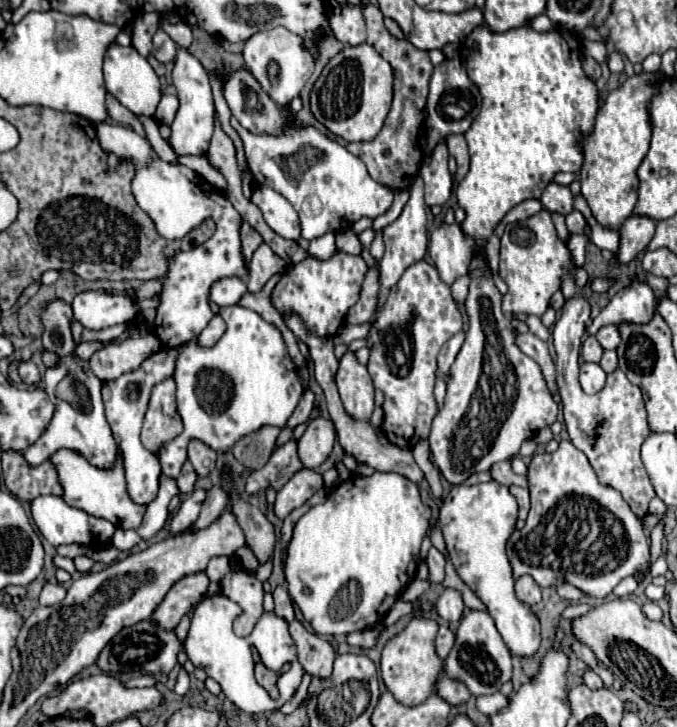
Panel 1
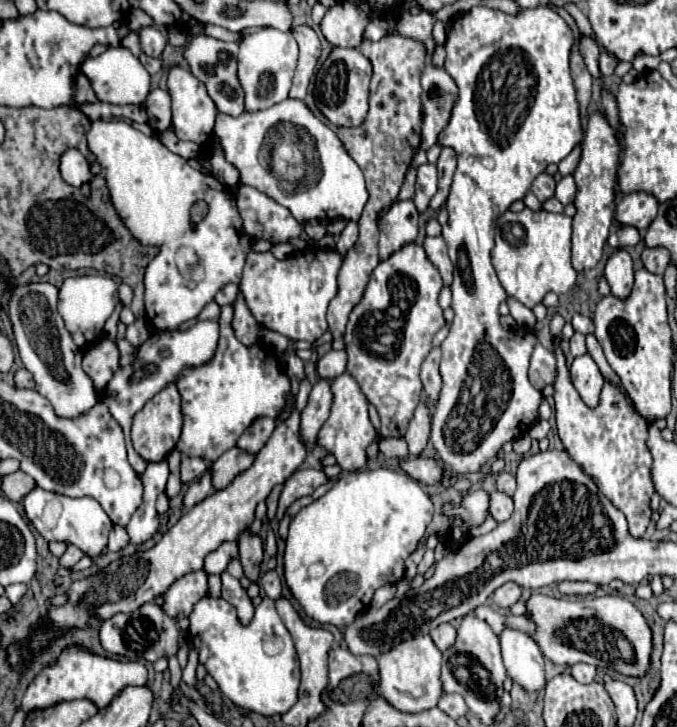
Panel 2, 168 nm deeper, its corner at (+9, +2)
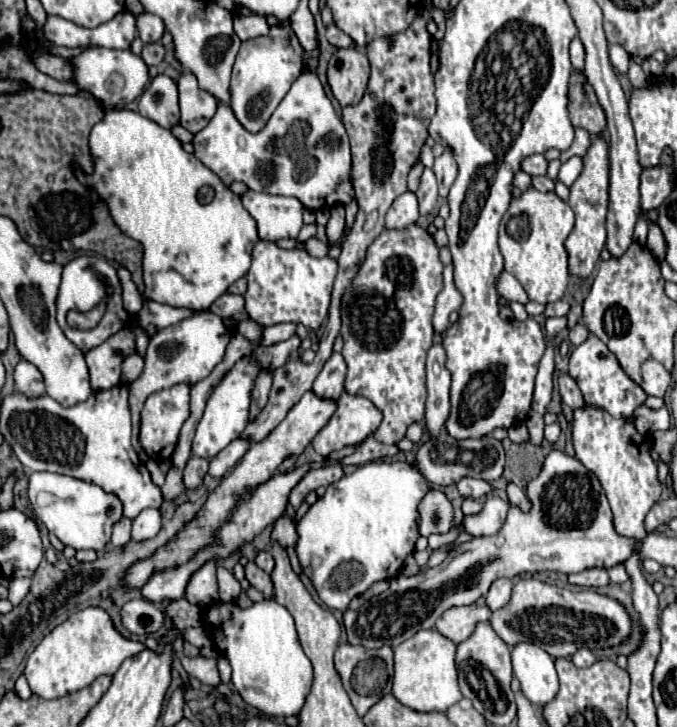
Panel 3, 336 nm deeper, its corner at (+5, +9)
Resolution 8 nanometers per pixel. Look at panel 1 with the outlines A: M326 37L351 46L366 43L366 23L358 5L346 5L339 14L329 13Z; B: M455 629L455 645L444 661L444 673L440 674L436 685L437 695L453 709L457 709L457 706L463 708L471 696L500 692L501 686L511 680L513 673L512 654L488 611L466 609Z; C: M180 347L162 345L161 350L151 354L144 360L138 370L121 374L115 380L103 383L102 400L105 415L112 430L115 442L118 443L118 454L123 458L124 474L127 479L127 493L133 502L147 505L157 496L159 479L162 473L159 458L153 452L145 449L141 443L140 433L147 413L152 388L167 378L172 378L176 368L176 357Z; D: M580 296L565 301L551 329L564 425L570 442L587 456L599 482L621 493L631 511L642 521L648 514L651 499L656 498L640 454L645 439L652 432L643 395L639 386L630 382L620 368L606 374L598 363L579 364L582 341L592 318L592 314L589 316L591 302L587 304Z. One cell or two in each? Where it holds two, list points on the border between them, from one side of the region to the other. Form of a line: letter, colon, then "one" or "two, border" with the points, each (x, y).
A: one
B: two, border (443, 673), (451, 679), (460, 681), (472, 695)
C: one
D: two, border (580, 364), (579, 384), (587, 393), (604, 388), (607, 374)

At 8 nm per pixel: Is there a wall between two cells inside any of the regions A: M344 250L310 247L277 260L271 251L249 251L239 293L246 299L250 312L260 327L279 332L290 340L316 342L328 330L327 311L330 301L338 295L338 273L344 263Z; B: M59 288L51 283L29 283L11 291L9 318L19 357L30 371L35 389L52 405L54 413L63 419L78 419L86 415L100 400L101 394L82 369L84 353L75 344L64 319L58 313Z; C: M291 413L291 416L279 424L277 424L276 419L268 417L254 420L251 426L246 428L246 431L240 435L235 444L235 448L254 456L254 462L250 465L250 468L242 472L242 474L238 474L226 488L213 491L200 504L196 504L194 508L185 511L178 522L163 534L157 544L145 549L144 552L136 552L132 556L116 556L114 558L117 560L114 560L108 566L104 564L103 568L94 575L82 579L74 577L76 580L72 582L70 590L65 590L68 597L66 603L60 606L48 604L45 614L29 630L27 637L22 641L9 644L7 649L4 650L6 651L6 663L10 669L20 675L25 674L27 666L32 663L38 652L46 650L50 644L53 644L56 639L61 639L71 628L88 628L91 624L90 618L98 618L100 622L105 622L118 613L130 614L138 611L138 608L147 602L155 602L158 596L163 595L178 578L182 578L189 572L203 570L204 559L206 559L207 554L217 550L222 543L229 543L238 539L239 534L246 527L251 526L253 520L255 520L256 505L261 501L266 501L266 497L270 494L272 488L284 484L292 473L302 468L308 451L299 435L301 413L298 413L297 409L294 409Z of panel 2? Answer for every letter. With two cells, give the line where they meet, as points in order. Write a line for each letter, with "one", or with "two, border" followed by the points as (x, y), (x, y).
A: one
B: one
C: two, border (277, 424), (266, 441), (254, 457)

